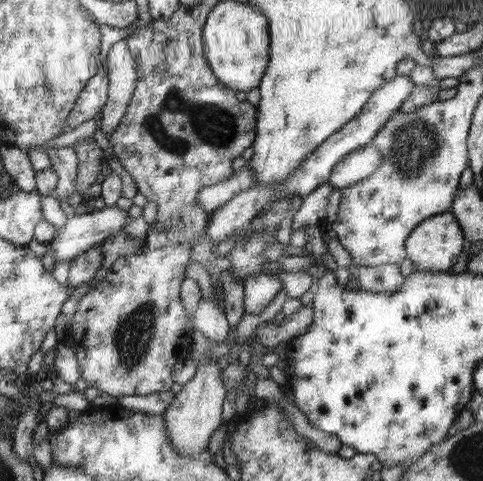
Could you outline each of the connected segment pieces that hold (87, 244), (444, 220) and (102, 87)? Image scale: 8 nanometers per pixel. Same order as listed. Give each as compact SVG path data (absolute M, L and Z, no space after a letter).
M106 206L103 209L92 210L90 208L79 210L79 213L74 217L68 217L67 222L63 228L60 228L57 233L55 233L54 238L49 243L45 243L48 246L48 250L52 251L52 256L56 261L72 261L76 256L83 254L90 250L90 248L101 246L102 243L106 241L109 237L112 237L120 229L124 229L126 223L128 223L130 214L128 210L125 211L118 206Z
M451 212L431 216L406 240L406 252L415 270L440 272L450 269L464 250L465 234Z
M102 62L98 72L89 80L89 84L81 92L77 106L70 112L67 130L80 126L86 120L97 118L108 98L108 67Z

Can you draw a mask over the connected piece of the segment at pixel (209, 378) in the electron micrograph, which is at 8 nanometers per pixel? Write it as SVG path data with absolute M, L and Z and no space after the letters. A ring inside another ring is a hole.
M203 361L197 366L197 372L190 382L183 385L162 413L162 418L166 420L164 430L170 436L170 442L174 448L178 448L178 454L188 458L188 456L198 456L200 452L208 449L212 434L223 424L222 406L226 398L227 388L222 380L221 368L224 361L208 363Z

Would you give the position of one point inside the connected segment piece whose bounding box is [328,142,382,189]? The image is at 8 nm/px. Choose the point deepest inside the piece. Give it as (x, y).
(357, 165)

